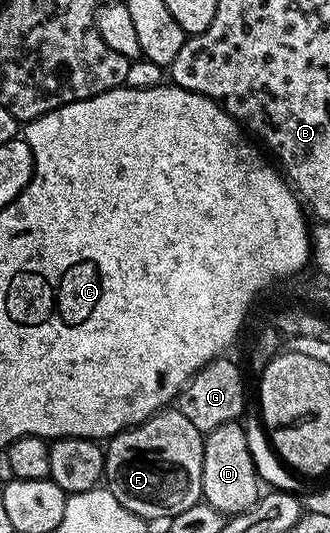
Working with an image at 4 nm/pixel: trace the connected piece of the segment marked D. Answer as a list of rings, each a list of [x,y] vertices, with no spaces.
[[[242,422],[217,425],[217,429],[206,432],[203,440],[203,460],[201,461],[201,485],[203,486],[202,502],[213,505],[225,517],[239,515],[249,510],[261,496],[261,480],[255,468],[253,454],[250,452],[249,441],[246,439],[247,428]]]

